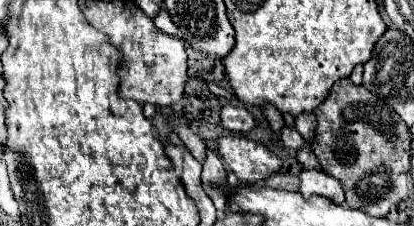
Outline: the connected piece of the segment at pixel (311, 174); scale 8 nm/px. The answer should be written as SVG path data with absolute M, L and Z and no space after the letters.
M304 170L300 174L300 194L306 198L312 194L318 194L332 200L334 204L344 202L344 192L340 182L328 176L326 172L316 172L316 170Z

